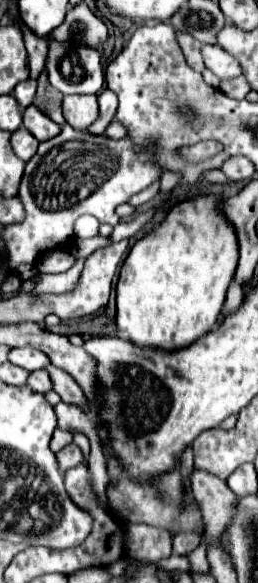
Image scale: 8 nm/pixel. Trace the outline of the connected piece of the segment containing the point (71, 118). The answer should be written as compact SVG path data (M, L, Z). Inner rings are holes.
M65 95L63 117L75 129L87 129L99 115L97 95Z

